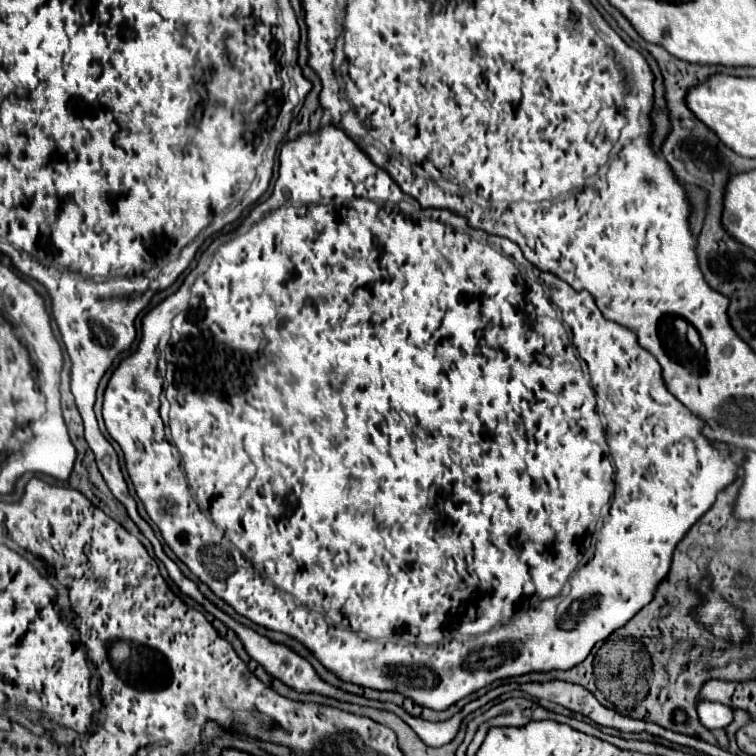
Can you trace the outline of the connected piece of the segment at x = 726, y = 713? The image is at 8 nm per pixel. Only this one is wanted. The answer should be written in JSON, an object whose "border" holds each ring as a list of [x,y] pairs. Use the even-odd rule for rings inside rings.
{"border":[[[700,700],[698,702],[698,716],[700,716],[700,722],[708,730],[716,730],[716,728],[726,728],[734,720],[734,710],[724,704],[718,704],[718,702]]]}

